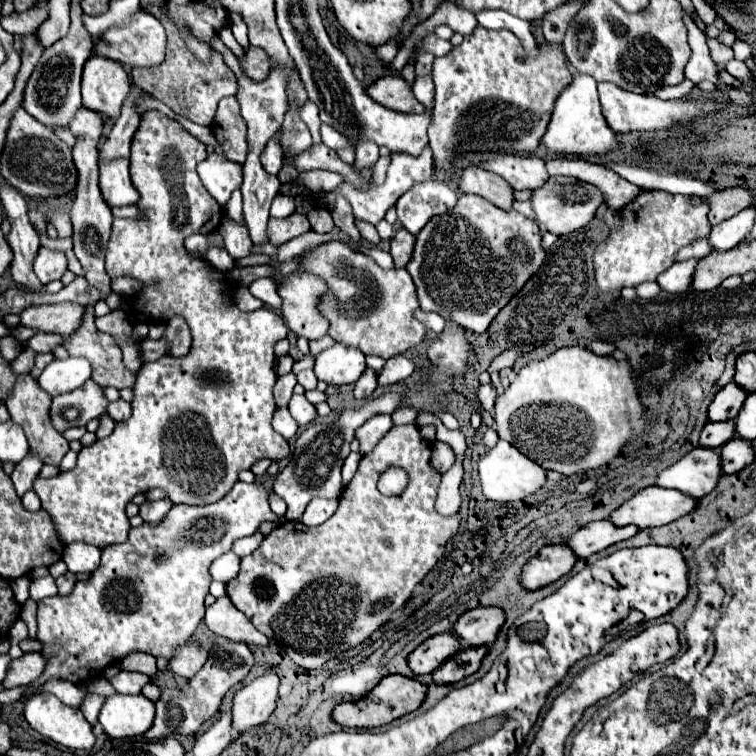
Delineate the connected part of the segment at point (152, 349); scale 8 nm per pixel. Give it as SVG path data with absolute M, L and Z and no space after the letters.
M147 339L147 341L141 341L139 345L139 353L141 353L141 361L155 361L157 357L165 355L167 353L167 343L165 339L159 339L159 341L153 341L153 339Z

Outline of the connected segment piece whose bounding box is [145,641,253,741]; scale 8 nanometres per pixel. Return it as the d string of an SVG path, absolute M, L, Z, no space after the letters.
M227 641L221 645L213 645L213 649L209 651L207 663L201 667L201 671L193 679L185 683L183 689L163 691L163 697L155 703L157 717L153 721L153 727L145 733L145 737L149 741L157 741L169 735L195 735L201 729L201 725L219 711L219 705L225 693L233 685L237 685L249 673L251 667L253 667L253 655L245 643Z

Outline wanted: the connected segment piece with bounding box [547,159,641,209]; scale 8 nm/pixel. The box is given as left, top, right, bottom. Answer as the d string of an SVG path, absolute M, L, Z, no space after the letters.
M551 159L547 161L547 173L549 175L569 175L579 181L585 181L593 187L597 187L603 197L607 207L611 209L621 209L629 199L635 199L639 195L639 187L617 175L615 171L607 169L605 165L599 163L589 163L589 161L571 161L571 159Z

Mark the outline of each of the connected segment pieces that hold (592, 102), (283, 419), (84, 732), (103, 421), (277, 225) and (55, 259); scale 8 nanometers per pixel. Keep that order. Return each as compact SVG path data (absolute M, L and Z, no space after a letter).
M573 73L573 79L555 99L551 121L543 135L543 143L551 153L565 155L605 155L617 147L617 135L607 125L597 95L597 81L585 73Z
M277 409L275 415L273 415L273 429L275 429L277 433L281 433L281 435L289 441L289 439L297 433L299 425L297 425L297 421L291 417L289 409Z
M51 693L29 697L23 715L35 731L69 749L91 749L95 743L95 735L83 713Z
M101 415L101 417L99 417L99 429L97 429L97 433L95 433L97 439L103 439L103 437L111 435L113 427L115 427L115 421L109 419L109 415Z
M293 213L285 219L269 219L269 227L267 227L267 235L269 235L269 241L273 245L283 245L287 243L289 239L301 235L301 233L307 233L311 227L309 227L309 219L301 213Z
M41 247L33 269L35 269L35 275L41 279L41 283L51 283L55 279L61 279L61 275L67 271L65 253Z

